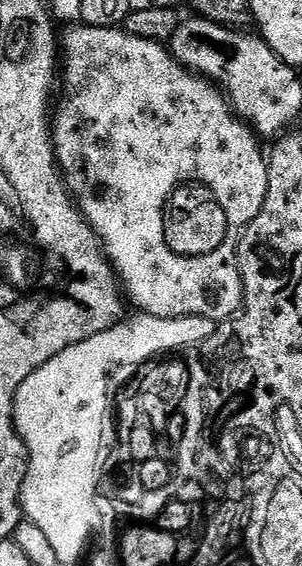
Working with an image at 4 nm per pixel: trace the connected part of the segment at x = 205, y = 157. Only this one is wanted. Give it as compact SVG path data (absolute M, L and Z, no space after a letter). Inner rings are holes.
M81 22L75 23L67 32L63 31L60 36L60 95L56 100L56 107L52 112L52 139L54 141L54 154L58 161L58 171L62 173L62 179L66 181L66 191L70 193L75 204L78 205L79 210L84 214L84 218L89 222L89 224L94 228L94 233L102 239L102 246L106 250L106 255L111 264L114 266L115 272L118 273L120 277L120 283L124 289L125 295L135 304L137 311L139 313L155 316L156 318L184 318L185 316L195 316L196 318L208 318L215 322L221 322L221 320L226 320L229 316L237 317L239 315L240 309L242 308L242 279L240 278L240 270L238 269L238 254L237 251L230 250L227 256L219 255L217 257L218 264L210 264L214 262L203 262L202 260L190 260L187 256L177 256L175 252L172 251L170 247L166 244L166 239L164 238L164 222L162 221L162 214L166 211L166 202L169 200L172 193L174 193L175 188L185 185L187 182L197 182L199 185L205 186L212 193L215 202L226 212L226 217L228 218L228 226L231 230L241 230L247 228L252 222L252 218L256 218L256 214L260 214L260 210L264 206L264 198L268 194L268 160L264 155L264 148L262 148L258 143L260 143L259 137L256 135L253 128L242 119L241 116L235 114L225 95L211 81L207 80L206 77L197 75L190 71L189 68L185 68L184 65L174 57L174 53L170 51L169 47L165 43L158 43L156 41L149 41L148 38L134 37L132 34L126 32L121 27L110 28L110 29L96 29L90 28L88 25Z

